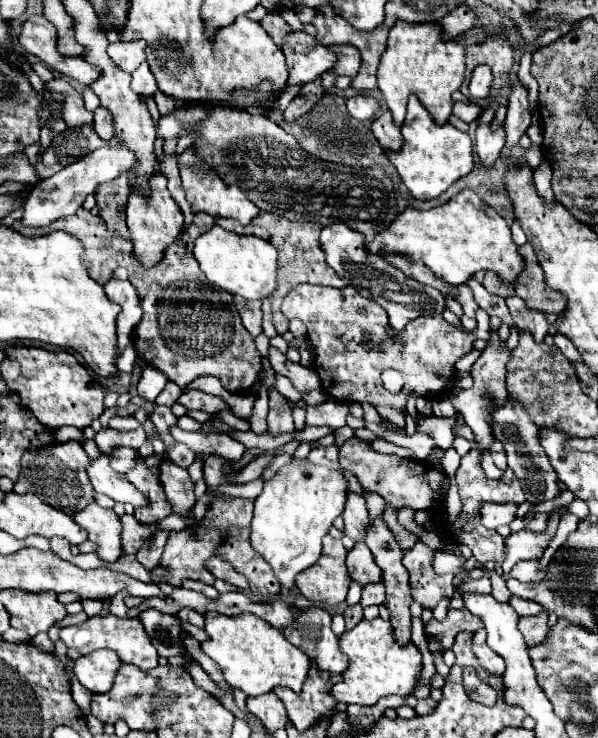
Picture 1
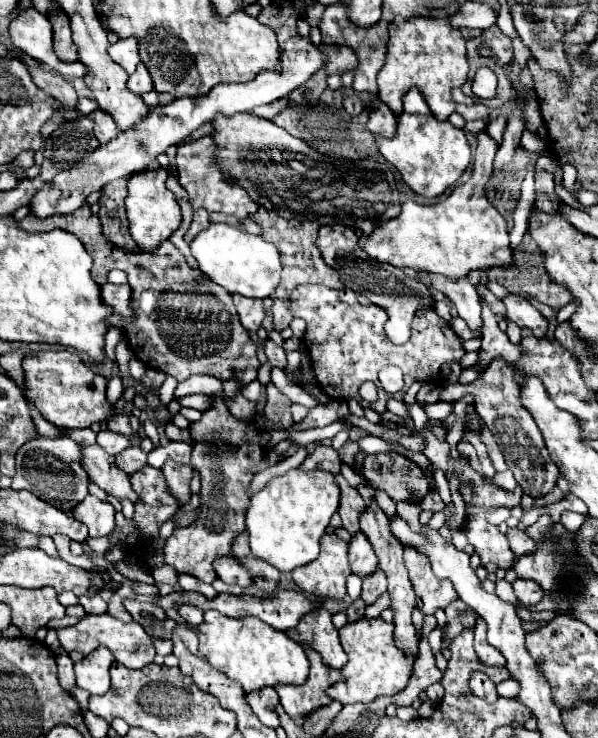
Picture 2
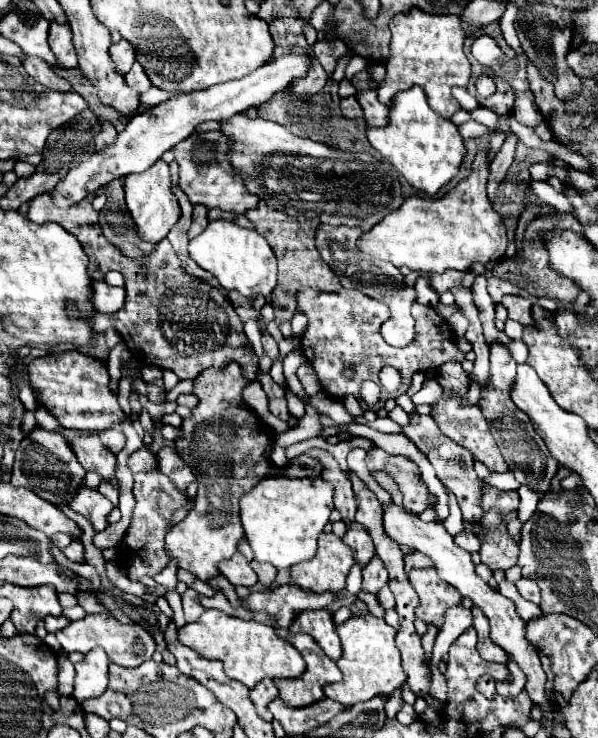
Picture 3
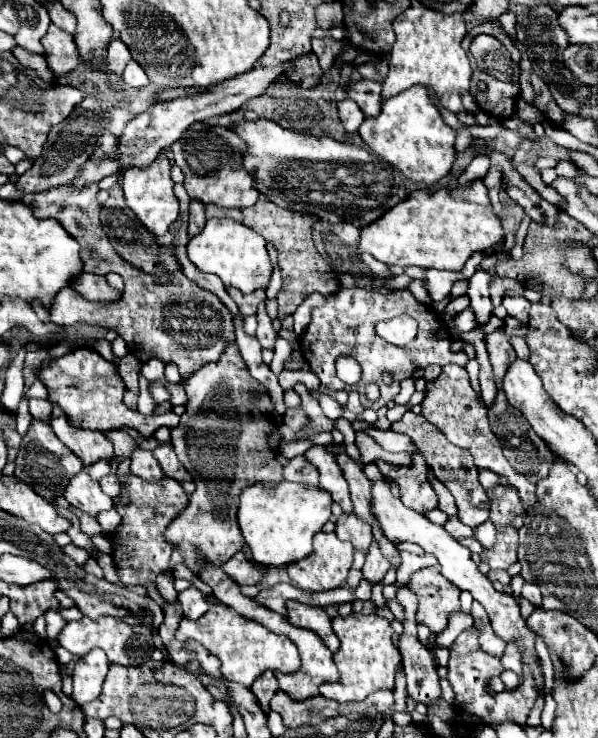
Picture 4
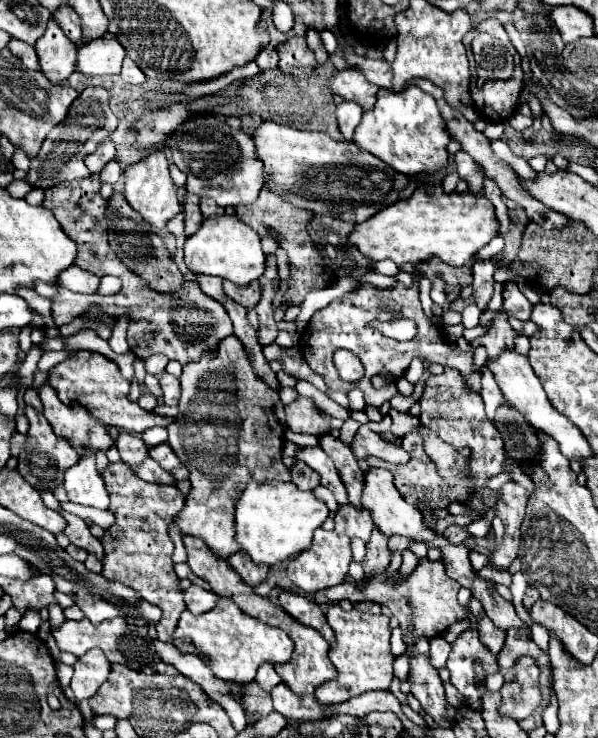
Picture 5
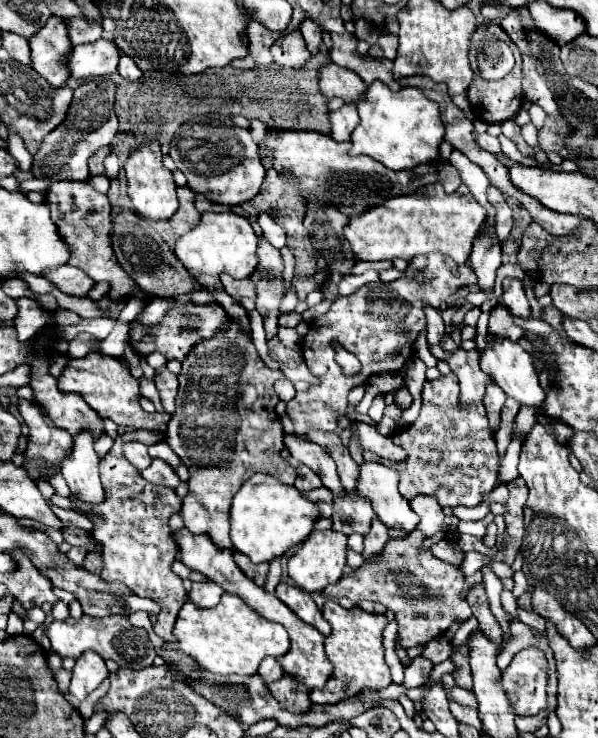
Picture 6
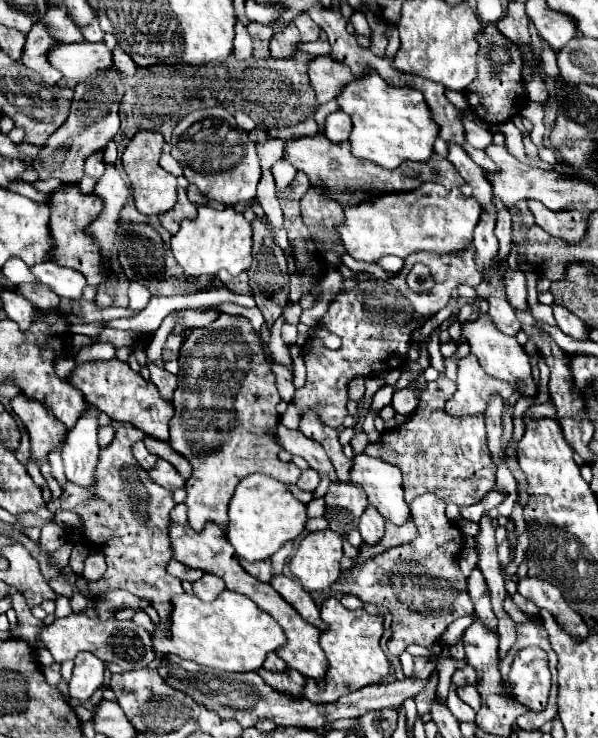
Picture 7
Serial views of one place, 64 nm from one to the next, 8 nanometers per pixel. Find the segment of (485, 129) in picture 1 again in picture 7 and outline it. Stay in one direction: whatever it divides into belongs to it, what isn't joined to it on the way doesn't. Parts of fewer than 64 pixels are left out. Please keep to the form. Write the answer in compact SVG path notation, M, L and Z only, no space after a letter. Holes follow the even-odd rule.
M426 182L412 192L378 194L358 204L346 204L346 218L338 224L338 234L346 252L362 262L378 262L390 254L406 258L420 250L456 252L472 242L480 212L480 204L474 198L466 198L458 188L446 190L442 184Z

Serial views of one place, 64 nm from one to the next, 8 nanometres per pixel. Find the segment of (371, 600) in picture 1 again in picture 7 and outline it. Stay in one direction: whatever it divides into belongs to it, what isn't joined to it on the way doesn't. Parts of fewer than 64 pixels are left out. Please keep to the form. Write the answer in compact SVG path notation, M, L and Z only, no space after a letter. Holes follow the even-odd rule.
M368 506L360 518L358 530L362 534L364 540L368 540L372 544L372 540L380 540L384 534L384 518L380 516L380 512L376 512L376 508Z

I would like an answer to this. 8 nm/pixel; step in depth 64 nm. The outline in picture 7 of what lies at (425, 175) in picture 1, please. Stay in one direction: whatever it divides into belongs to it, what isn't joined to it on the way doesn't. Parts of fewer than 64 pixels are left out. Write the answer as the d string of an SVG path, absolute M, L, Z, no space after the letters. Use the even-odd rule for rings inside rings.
M364 72L346 84L336 96L338 108L352 118L350 146L352 154L362 160L376 162L384 168L398 168L404 160L426 162L438 136L438 126L430 116L424 96L414 88L396 88L384 82L378 72Z

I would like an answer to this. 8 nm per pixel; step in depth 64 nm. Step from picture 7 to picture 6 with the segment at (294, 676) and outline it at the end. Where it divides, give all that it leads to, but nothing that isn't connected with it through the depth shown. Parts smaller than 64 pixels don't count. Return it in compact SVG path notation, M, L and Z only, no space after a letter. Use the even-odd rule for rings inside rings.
M282 676L280 680L276 680L276 684L268 684L268 688L280 700L280 704L284 708L288 708L290 712L296 712L296 714L306 712L310 706L304 684L296 684L296 680L292 680L292 676Z

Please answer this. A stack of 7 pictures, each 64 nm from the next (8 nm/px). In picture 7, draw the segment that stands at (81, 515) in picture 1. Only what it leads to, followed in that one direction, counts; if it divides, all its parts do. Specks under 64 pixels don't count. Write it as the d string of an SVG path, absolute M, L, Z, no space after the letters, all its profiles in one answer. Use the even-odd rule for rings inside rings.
M86 404L84 416L76 422L62 444L66 478L78 486L94 484L94 466L98 462L98 408Z

